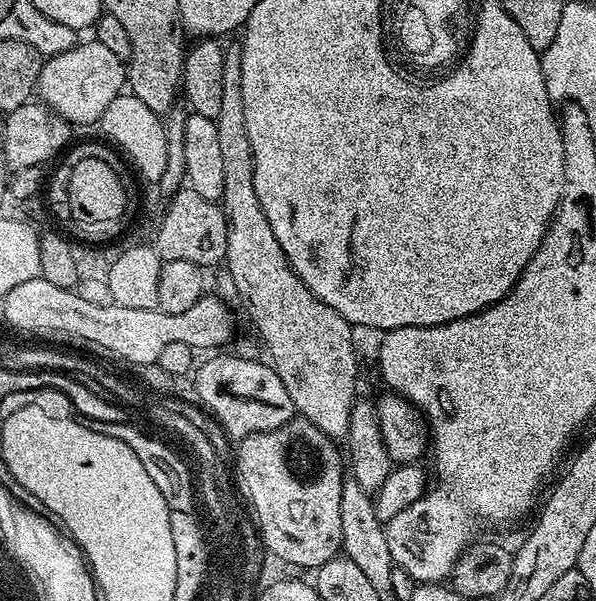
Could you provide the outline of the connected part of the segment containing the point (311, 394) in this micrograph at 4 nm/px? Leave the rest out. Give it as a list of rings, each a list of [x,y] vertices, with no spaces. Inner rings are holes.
[[[237,42],[225,48],[223,98],[216,121],[219,147],[223,153],[223,194],[219,203],[225,209],[227,222],[227,254],[224,263],[229,264],[227,275],[233,279],[236,299],[239,298],[245,303],[245,312],[253,319],[253,324],[269,351],[268,363],[275,370],[275,374],[279,374],[279,382],[287,386],[287,394],[291,398],[296,415],[312,422],[330,440],[344,441],[349,434],[349,415],[358,395],[357,348],[353,345],[355,328],[339,313],[331,310],[327,302],[315,298],[315,294],[311,294],[299,274],[295,274],[287,254],[283,254],[279,246],[279,238],[275,238],[275,230],[271,230],[271,222],[267,222],[267,214],[263,214],[263,206],[259,206],[259,197],[255,195],[251,138],[247,138],[247,117],[243,115],[243,58],[240,43]]]

